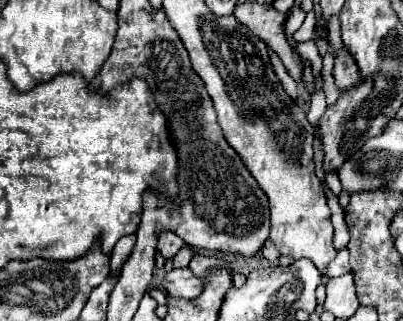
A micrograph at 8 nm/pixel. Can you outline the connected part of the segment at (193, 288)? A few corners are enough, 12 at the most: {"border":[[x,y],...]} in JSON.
{"border":[[189,267],[171,269],[161,289],[165,295],[195,299],[203,281]]}

